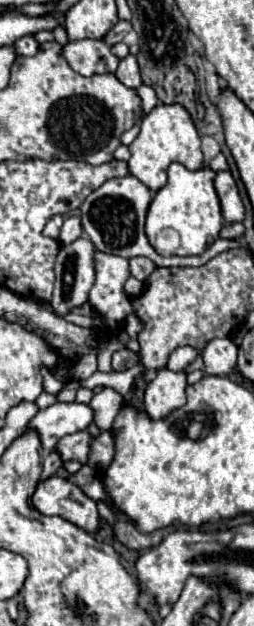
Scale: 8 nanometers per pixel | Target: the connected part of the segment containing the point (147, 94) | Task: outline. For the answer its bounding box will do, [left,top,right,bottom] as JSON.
[138,84,158,114]

